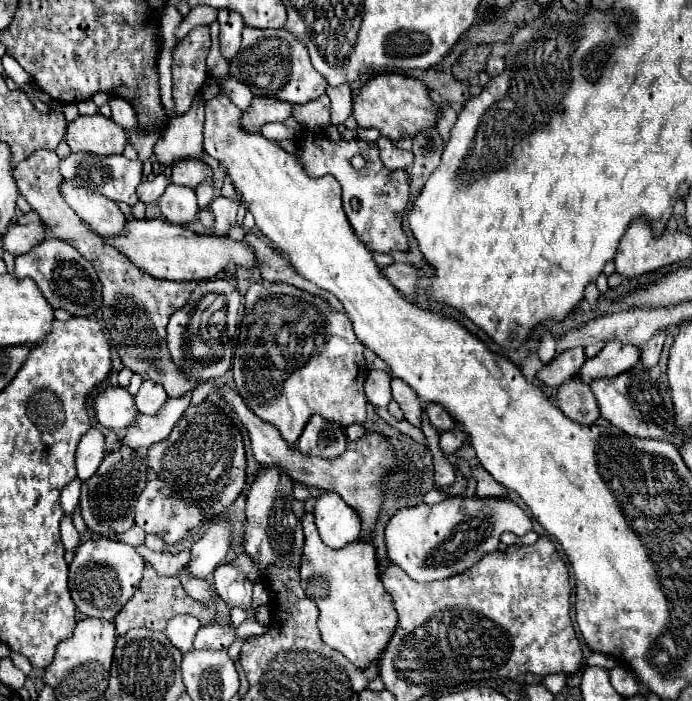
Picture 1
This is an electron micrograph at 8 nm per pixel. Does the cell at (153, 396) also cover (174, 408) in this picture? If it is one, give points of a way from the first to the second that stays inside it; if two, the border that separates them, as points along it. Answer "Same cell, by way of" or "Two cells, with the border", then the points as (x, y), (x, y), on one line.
Two cells, with the border (139, 415), (157, 415), (157, 413), (161, 411), (162, 406), (166, 403), (166, 400), (169, 397)

